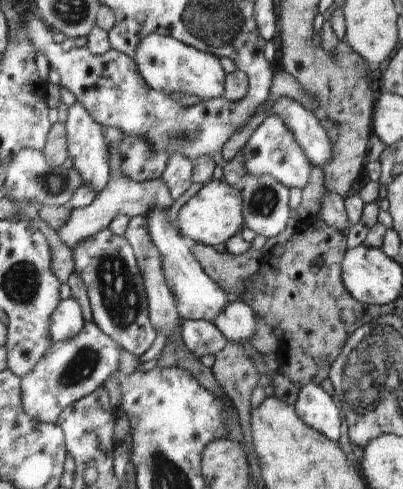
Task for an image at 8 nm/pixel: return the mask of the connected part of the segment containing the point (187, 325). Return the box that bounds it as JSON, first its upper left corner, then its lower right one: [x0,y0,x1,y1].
[182,319,228,358]

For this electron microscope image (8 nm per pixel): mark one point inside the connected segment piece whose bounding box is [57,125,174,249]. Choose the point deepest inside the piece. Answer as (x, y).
(122, 196)

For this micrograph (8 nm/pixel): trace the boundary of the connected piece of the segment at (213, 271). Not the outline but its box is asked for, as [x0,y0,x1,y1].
[190,243,262,300]

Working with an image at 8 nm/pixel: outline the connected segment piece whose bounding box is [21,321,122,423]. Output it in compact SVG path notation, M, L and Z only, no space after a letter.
M94 321L85 323L80 334L72 339L56 341L32 372L21 377L21 403L25 411L40 422L56 423L66 407L94 392L117 370L121 350L121 345Z

